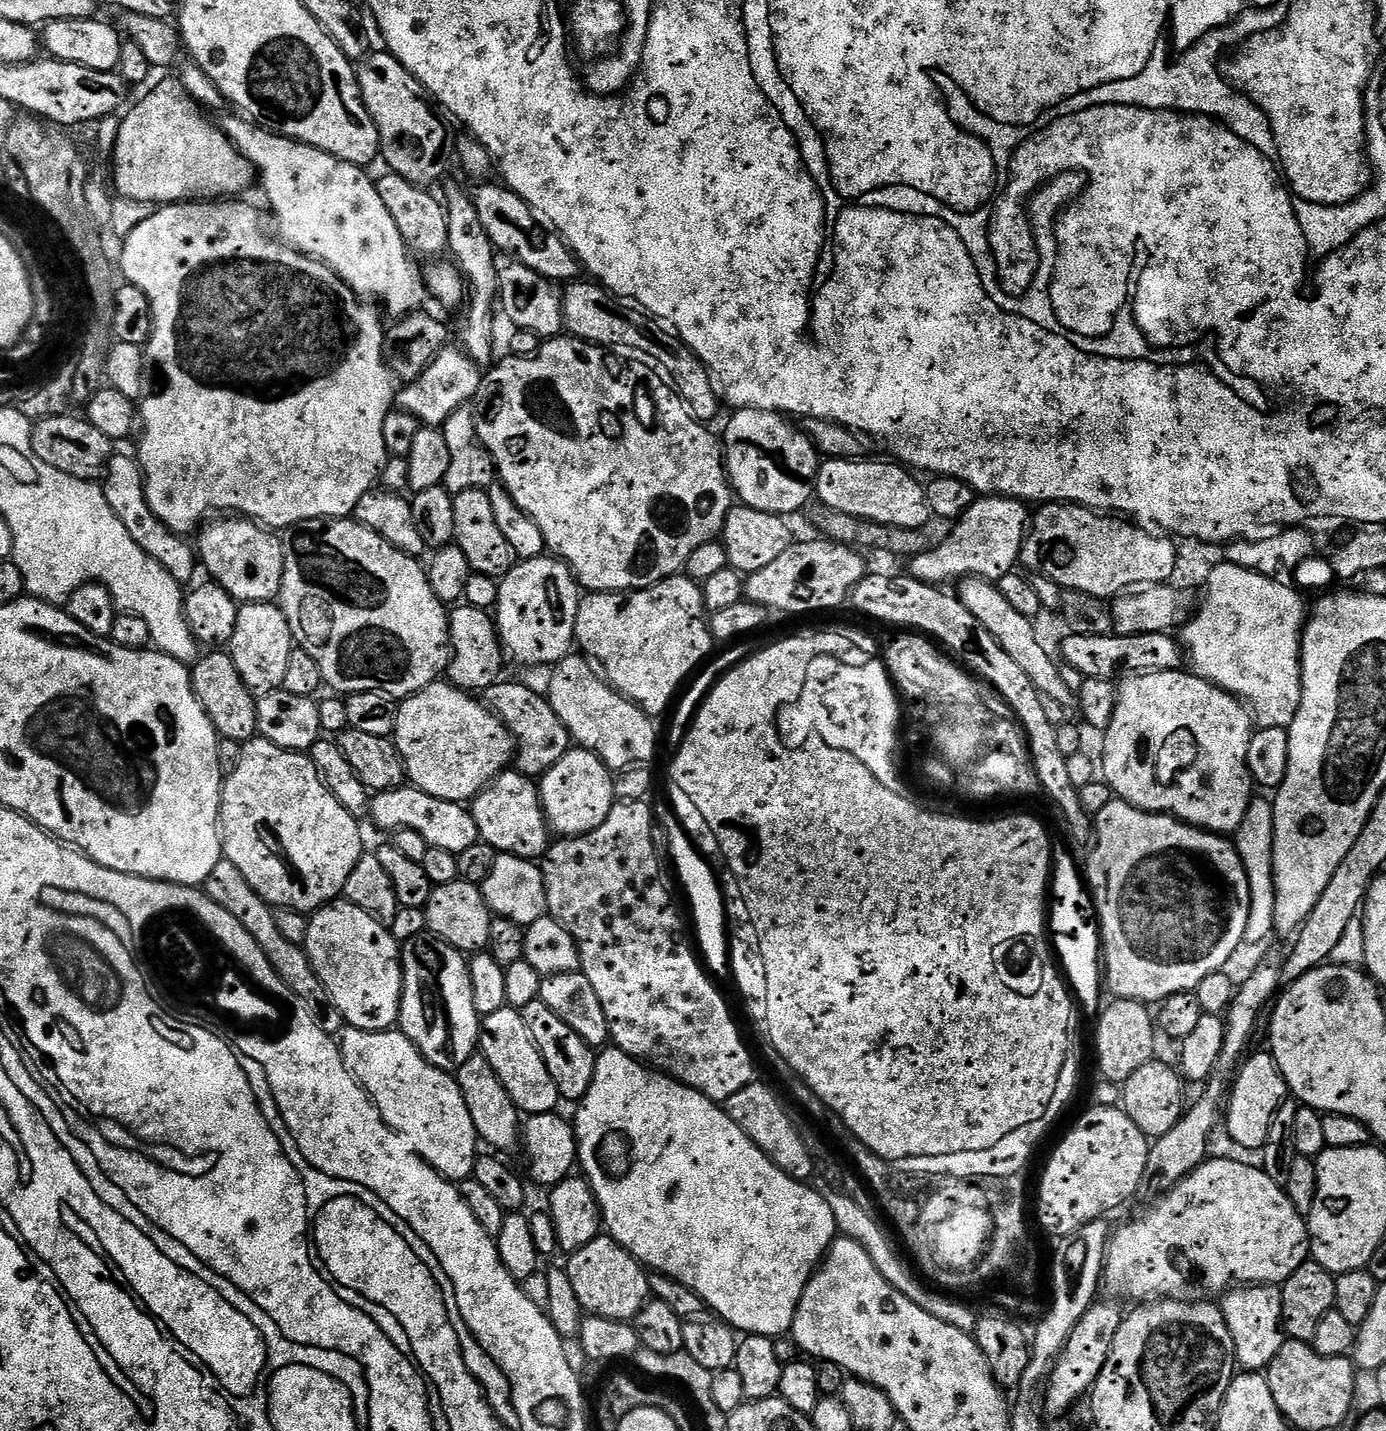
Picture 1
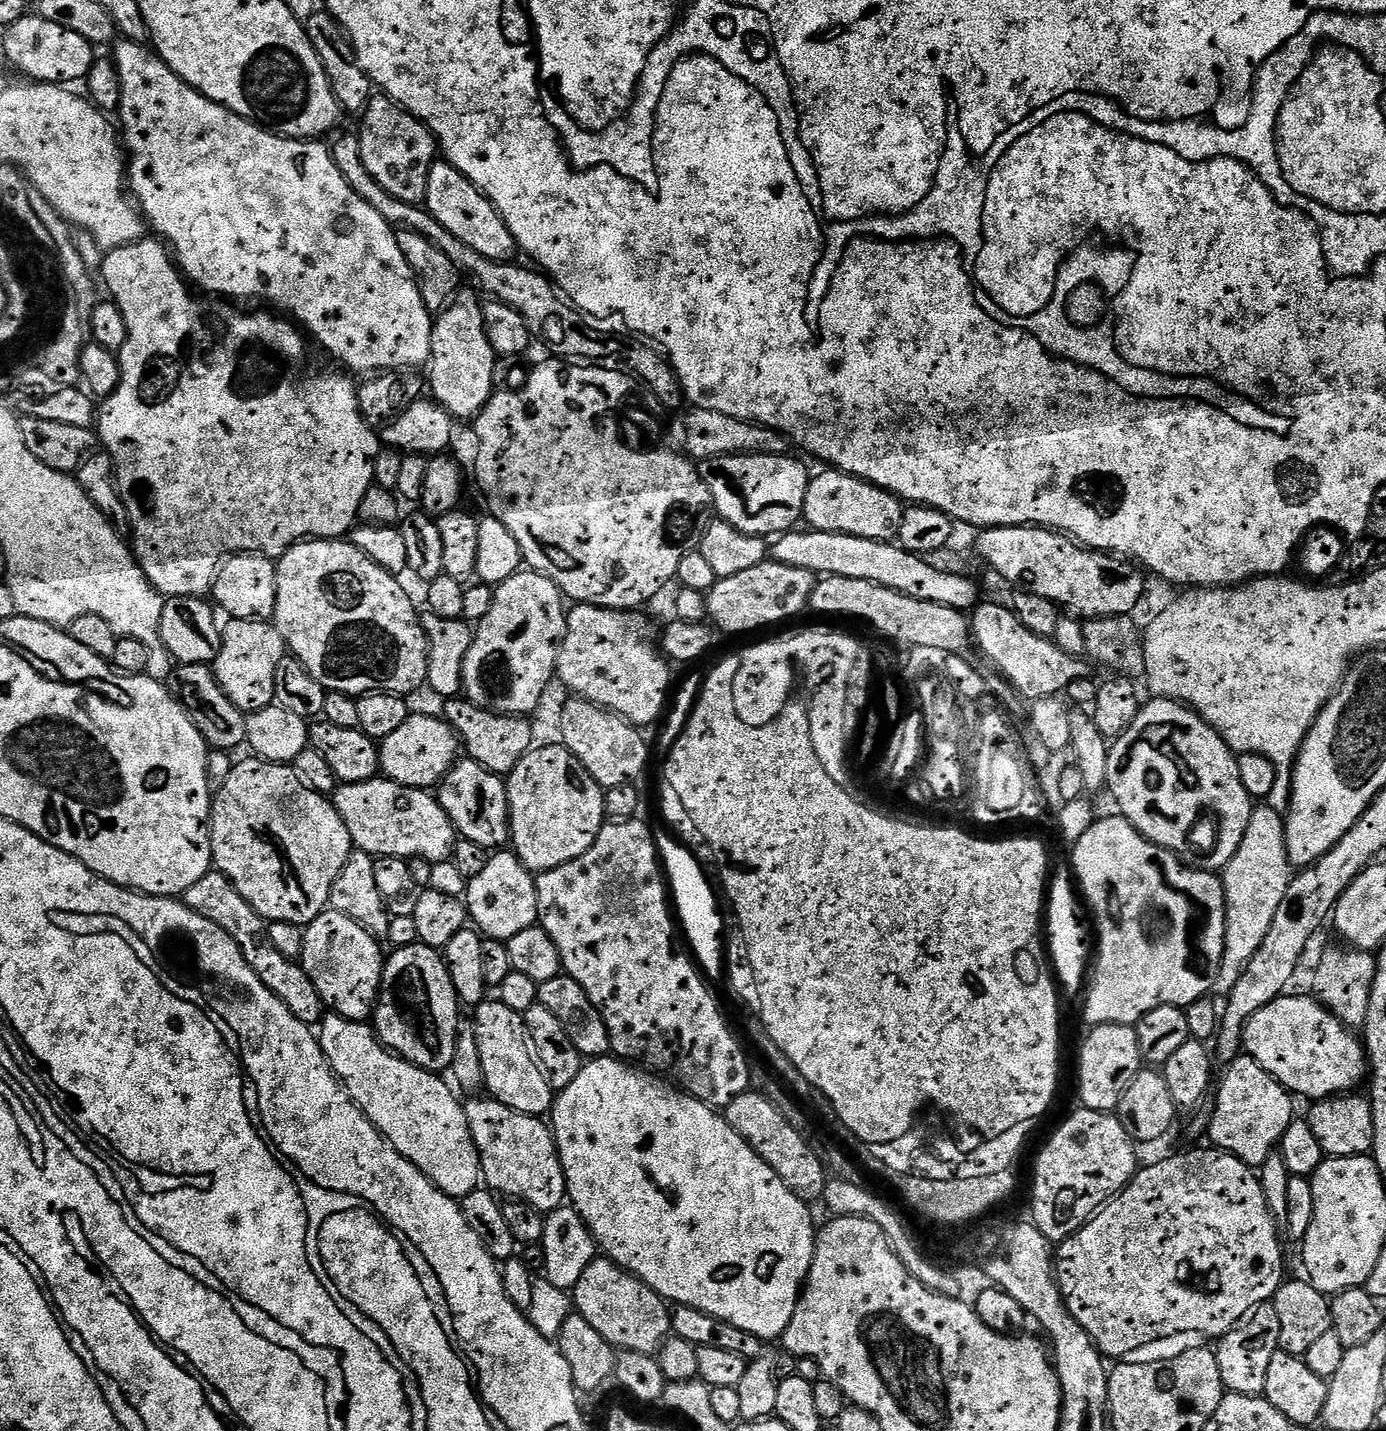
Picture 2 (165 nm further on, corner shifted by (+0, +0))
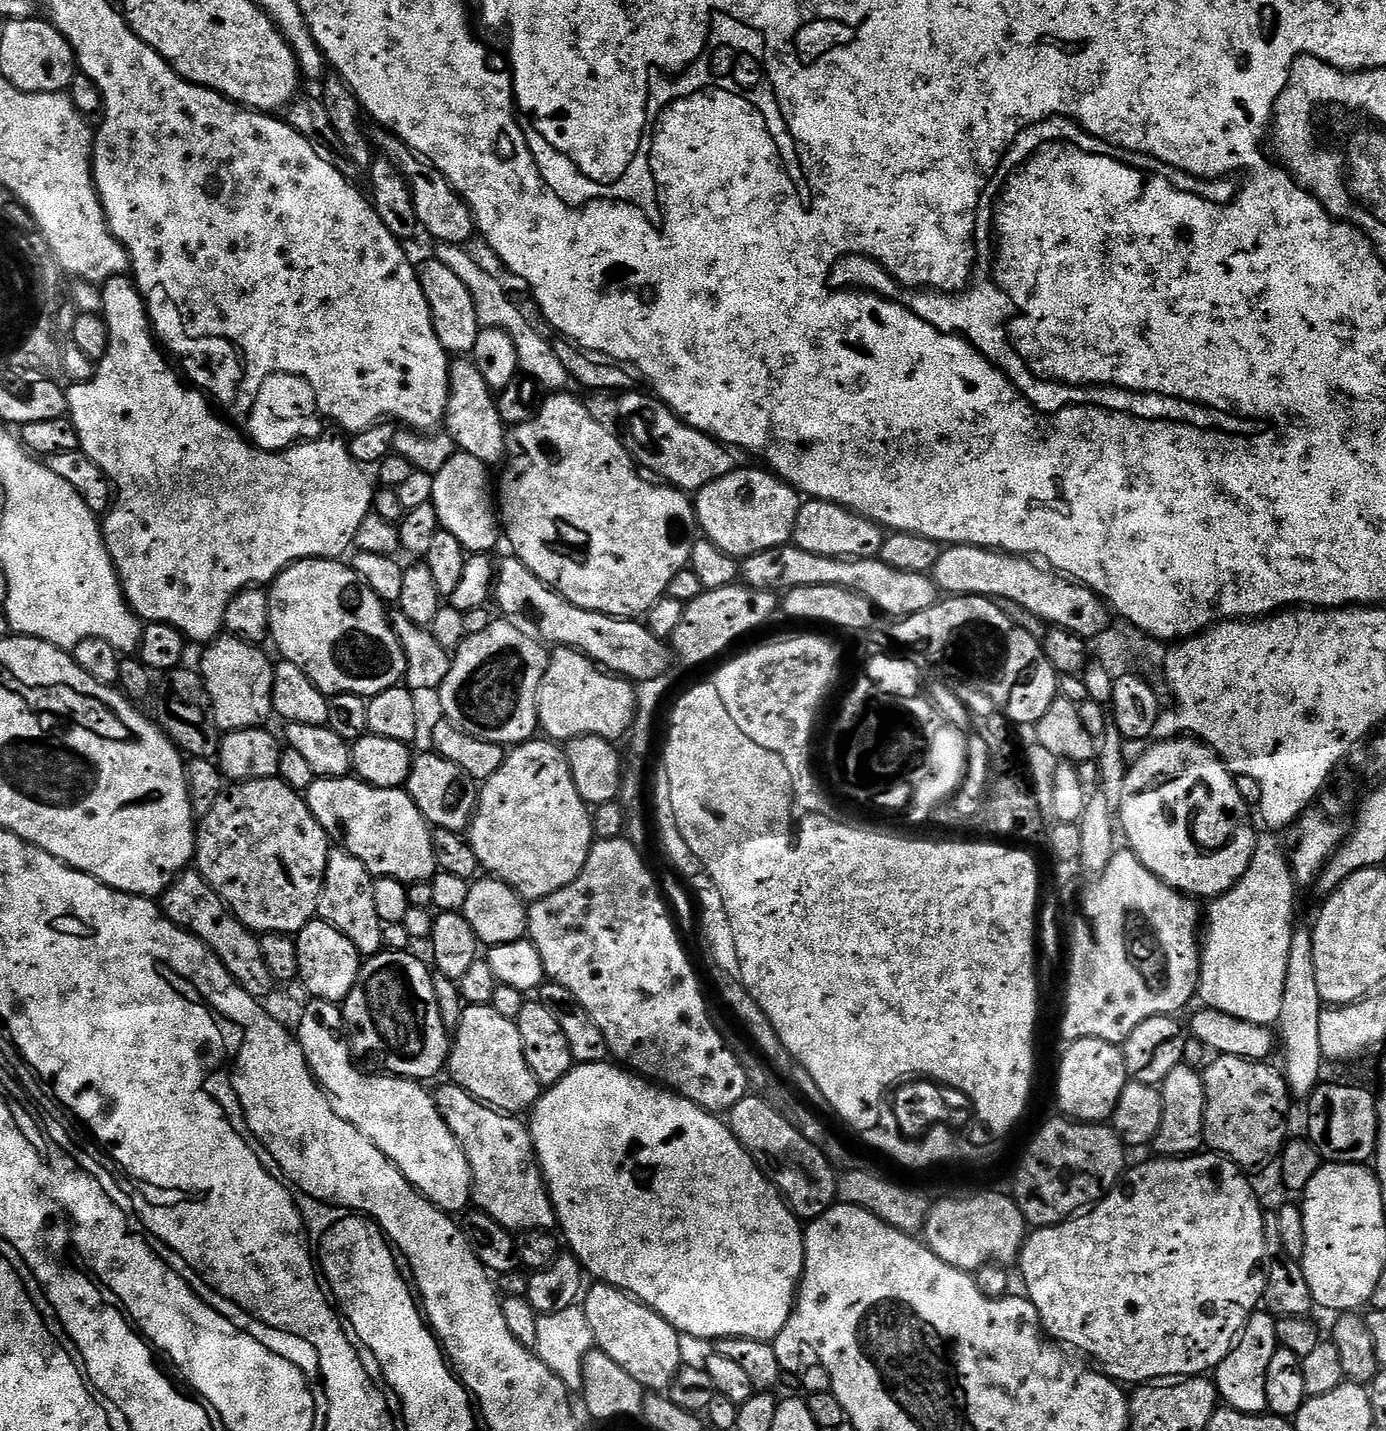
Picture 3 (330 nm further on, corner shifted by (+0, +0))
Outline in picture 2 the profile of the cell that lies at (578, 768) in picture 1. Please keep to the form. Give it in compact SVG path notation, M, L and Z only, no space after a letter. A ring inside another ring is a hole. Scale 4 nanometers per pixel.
M563 743L533 747L506 777L510 802L510 848L529 872L549 872L590 850L606 823L604 793Z

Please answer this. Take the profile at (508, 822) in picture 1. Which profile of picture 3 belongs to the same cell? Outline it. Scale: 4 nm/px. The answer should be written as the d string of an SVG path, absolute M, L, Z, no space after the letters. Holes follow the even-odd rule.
M434 751L413 755L406 791L414 806L422 810L422 814L433 829L467 833L472 816L476 813L478 788L460 766L446 762L446 758L442 758Z

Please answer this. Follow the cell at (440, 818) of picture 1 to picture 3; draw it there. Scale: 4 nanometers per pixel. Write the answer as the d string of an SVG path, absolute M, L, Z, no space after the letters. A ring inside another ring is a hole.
M316 778L308 787L306 799L314 818L318 818L322 830L326 830L329 841L344 840L343 851L363 862L373 877L385 876L412 885L431 881L437 874L436 855L432 845L433 829L403 787L375 788L359 778Z

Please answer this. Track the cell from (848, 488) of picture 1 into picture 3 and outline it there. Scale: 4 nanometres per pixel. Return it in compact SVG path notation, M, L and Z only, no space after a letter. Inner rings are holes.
M809 499L800 505L796 524L792 527L791 543L806 554L818 554L831 560L870 560L879 555L884 538L881 525L857 516L840 504Z

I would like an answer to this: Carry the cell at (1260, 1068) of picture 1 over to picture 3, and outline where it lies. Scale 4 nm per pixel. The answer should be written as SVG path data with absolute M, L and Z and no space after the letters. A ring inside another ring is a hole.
M1217 1055L1202 1072L1206 1086L1204 1143L1213 1153L1233 1160L1241 1170L1260 1168L1271 1160L1273 1163L1289 1135L1288 1081L1270 1065L1259 1060Z

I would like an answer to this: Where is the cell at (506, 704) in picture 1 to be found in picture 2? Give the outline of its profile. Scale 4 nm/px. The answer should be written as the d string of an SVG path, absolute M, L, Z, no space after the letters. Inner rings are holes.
M466 698L445 699L442 716L459 736L467 759L486 766L486 770L497 772L499 776L507 777L534 747L531 719L523 716L499 716L497 712L475 708Z

